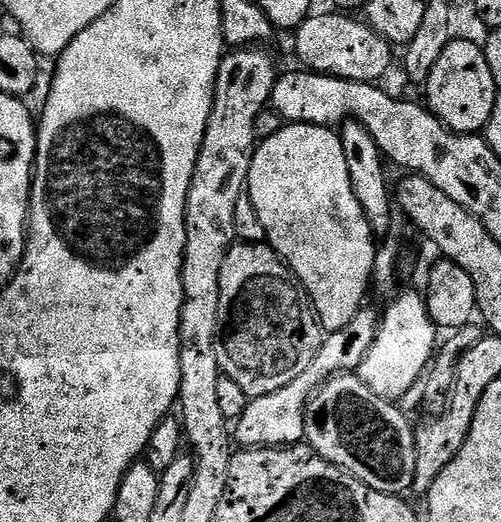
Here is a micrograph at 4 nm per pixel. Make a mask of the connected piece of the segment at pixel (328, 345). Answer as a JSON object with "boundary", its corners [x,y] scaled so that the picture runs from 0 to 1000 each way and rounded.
{"boundary":[[[725,592],[687,623],[687,630],[657,636],[645,648],[631,684],[623,684],[623,699],[591,722],[567,745],[551,745],[551,753],[535,753],[527,761],[501,764],[483,797],[471,805],[463,833],[473,854],[483,860],[501,856],[583,856],[601,851],[611,837],[611,774],[621,757],[651,734],[665,718],[713,713],[727,692],[735,669],[750,653],[750,638],[758,617],[756,598]]]}

